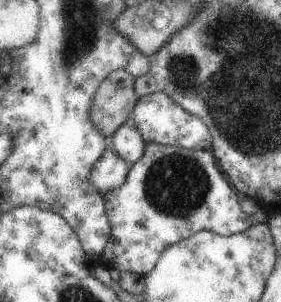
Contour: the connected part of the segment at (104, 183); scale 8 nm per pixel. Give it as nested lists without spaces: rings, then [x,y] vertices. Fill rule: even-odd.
[[[108,145],[87,175],[88,181],[103,197],[107,191],[112,191],[124,183],[130,168],[129,163]]]

